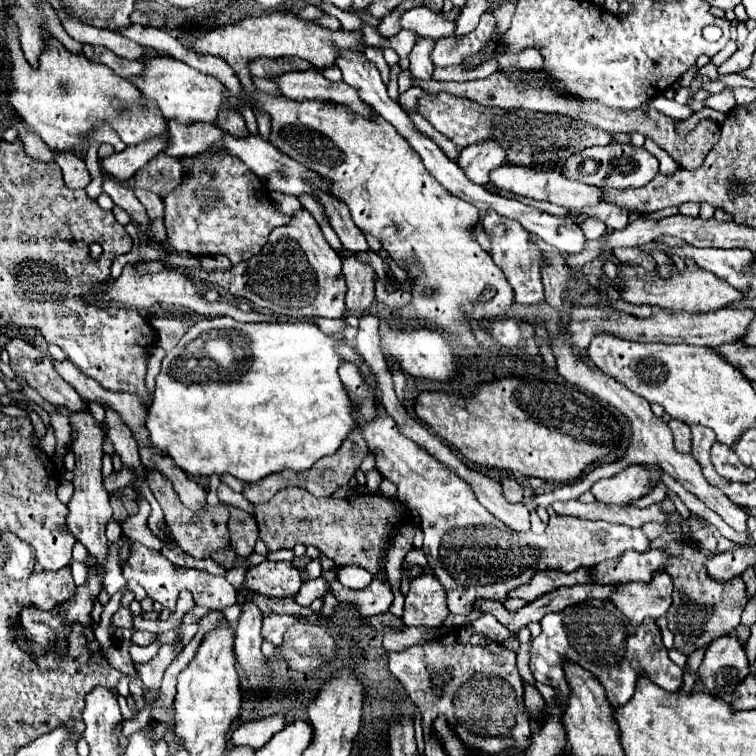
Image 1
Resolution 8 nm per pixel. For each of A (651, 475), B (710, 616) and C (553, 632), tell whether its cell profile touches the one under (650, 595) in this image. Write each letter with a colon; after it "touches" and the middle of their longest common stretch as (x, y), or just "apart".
A: apart
B: touches (671, 590)
C: touches (630, 623)

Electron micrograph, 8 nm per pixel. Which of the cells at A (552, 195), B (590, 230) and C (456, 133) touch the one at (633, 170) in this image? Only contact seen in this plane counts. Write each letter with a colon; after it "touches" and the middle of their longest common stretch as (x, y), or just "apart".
A: touches (578, 180)
B: apart
C: touches (593, 146)

